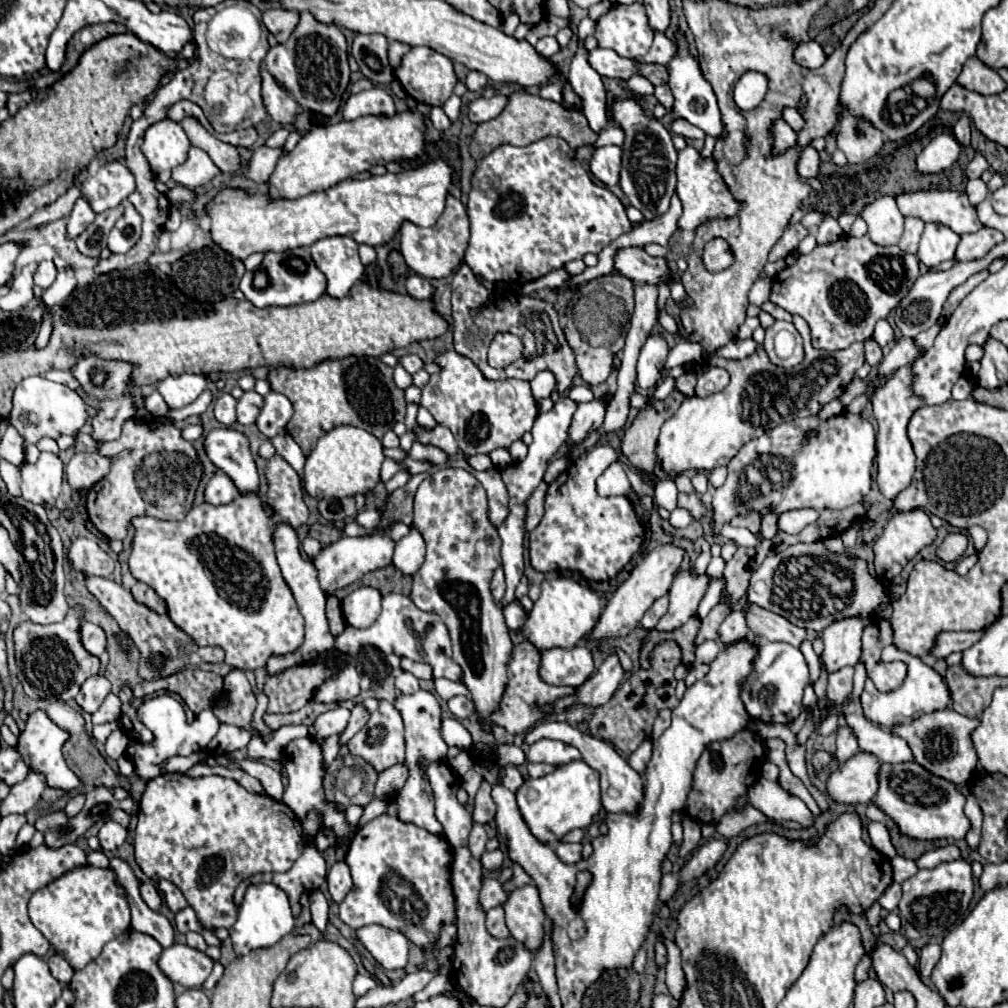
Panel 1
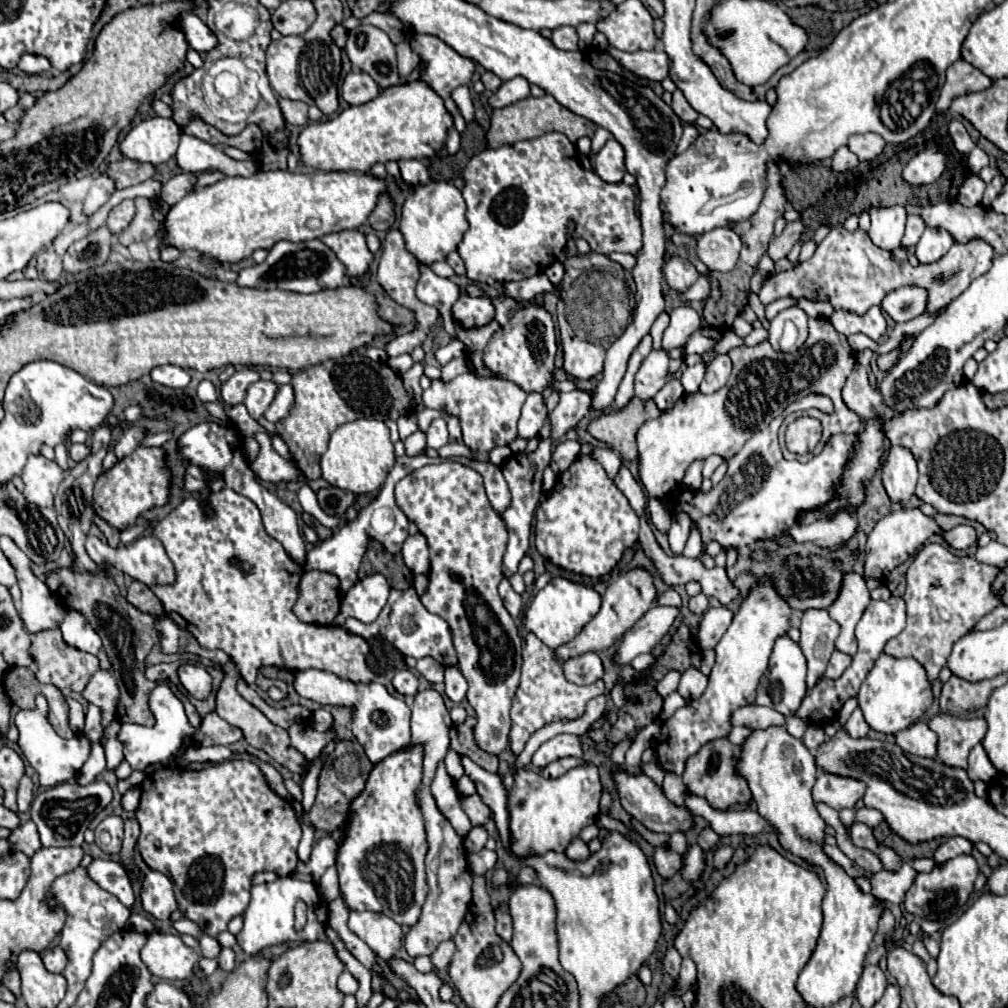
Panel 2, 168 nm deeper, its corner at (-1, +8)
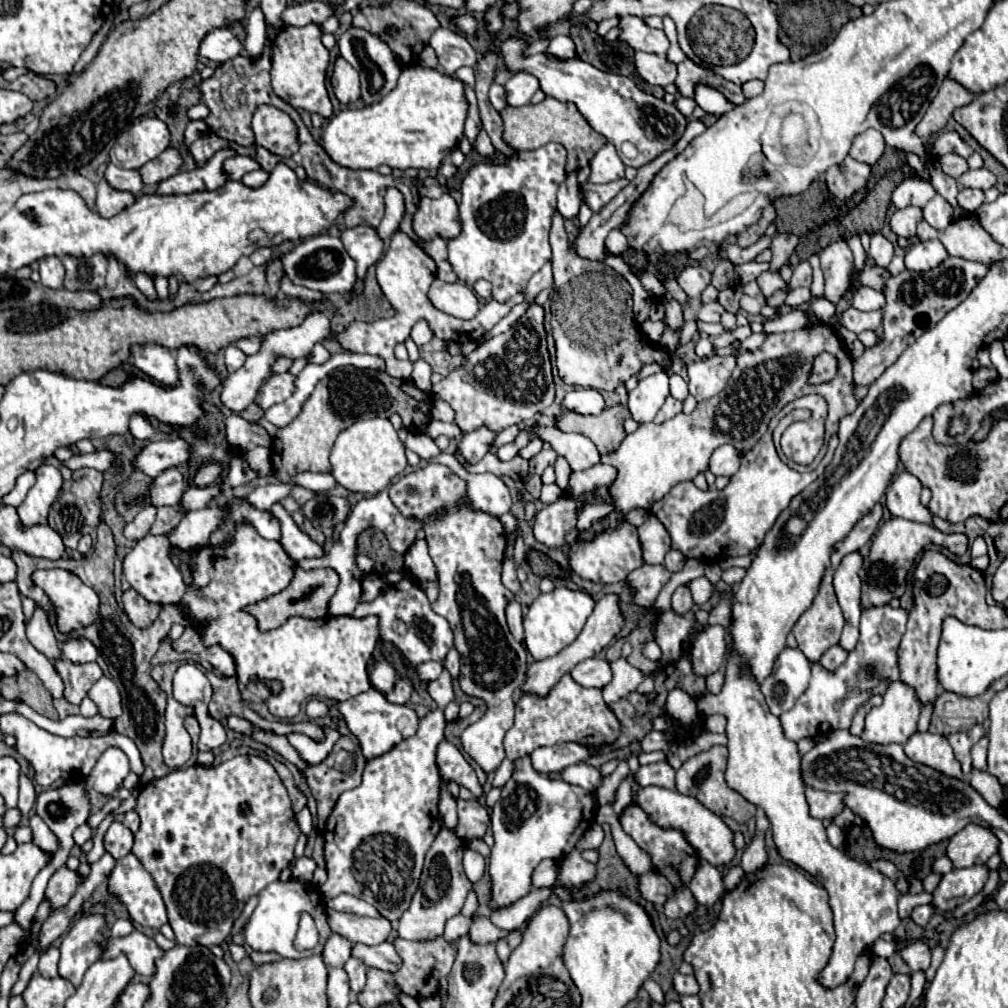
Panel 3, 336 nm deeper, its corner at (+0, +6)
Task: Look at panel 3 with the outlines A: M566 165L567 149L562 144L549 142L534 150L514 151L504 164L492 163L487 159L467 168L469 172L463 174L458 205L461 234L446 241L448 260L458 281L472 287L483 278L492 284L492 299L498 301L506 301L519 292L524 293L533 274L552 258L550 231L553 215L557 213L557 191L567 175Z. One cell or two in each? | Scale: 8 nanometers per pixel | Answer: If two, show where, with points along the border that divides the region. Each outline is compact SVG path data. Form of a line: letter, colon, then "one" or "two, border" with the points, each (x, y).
A: one

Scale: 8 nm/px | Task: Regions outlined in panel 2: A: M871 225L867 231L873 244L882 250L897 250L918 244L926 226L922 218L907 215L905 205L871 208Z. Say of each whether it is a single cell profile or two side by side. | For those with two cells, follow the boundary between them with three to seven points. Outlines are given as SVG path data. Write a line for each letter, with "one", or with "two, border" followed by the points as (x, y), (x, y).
A: two, border (907, 215), (903, 235), (900, 240), (901, 246)

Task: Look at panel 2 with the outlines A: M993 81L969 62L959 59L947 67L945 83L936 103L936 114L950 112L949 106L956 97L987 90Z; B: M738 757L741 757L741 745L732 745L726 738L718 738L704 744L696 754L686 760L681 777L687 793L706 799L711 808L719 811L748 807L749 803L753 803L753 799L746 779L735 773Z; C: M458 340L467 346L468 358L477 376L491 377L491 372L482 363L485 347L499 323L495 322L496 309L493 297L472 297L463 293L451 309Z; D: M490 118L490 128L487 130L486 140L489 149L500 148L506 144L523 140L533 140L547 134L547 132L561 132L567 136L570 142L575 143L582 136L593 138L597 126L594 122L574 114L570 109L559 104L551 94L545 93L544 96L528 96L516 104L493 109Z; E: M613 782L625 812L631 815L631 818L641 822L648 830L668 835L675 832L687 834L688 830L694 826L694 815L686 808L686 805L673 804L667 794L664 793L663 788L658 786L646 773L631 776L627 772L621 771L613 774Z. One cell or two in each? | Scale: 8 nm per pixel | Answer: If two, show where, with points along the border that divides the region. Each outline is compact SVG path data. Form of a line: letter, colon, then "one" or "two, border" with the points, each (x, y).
A: one
B: one
C: two, border (494, 321), (471, 328), (456, 324)
D: one
E: one

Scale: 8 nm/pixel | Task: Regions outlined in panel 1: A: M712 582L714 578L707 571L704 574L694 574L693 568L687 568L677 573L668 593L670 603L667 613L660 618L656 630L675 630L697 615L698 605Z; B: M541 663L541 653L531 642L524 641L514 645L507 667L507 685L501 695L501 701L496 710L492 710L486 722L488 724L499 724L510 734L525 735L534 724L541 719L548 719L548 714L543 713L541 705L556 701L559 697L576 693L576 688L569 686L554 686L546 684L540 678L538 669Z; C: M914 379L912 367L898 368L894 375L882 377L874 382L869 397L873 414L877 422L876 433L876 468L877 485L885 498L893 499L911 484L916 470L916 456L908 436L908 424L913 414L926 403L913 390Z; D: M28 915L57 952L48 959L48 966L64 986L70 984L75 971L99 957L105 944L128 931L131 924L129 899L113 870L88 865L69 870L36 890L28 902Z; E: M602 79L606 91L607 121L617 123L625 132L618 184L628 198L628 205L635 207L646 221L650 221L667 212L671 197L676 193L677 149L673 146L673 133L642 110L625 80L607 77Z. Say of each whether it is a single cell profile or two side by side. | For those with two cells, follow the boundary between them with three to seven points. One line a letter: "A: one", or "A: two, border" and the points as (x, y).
A: one
B: one
C: one
D: two, border (57, 953), (67, 962), (76, 970)
E: two, border (634, 99), (618, 99), (612, 105), (611, 111), (614, 122)

